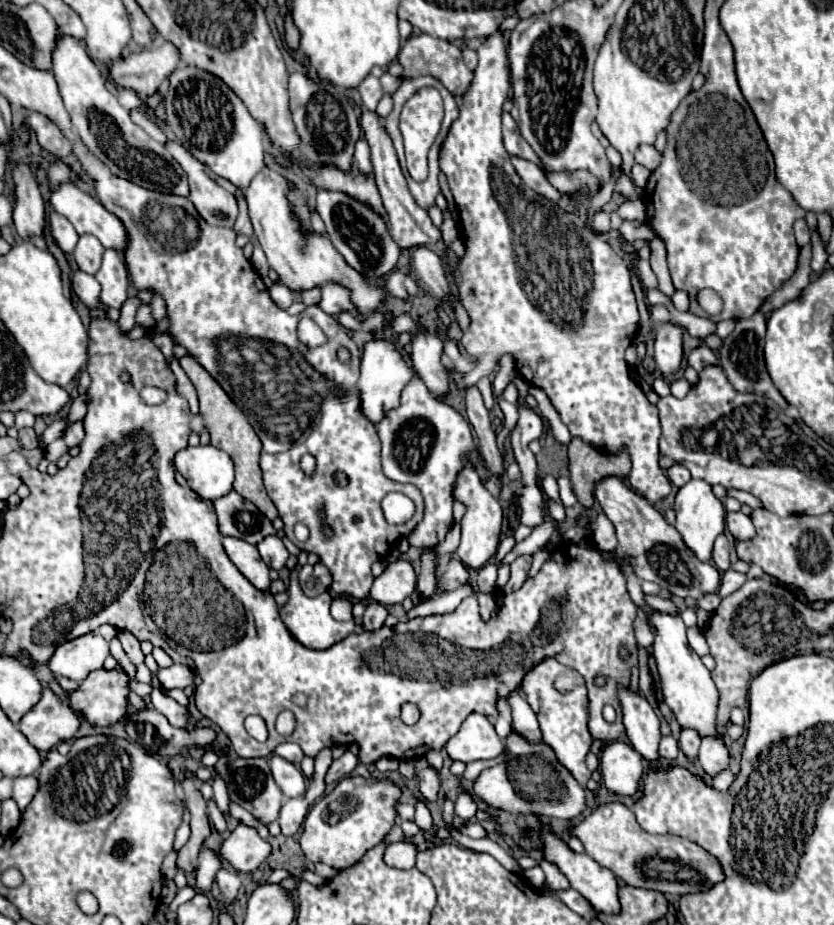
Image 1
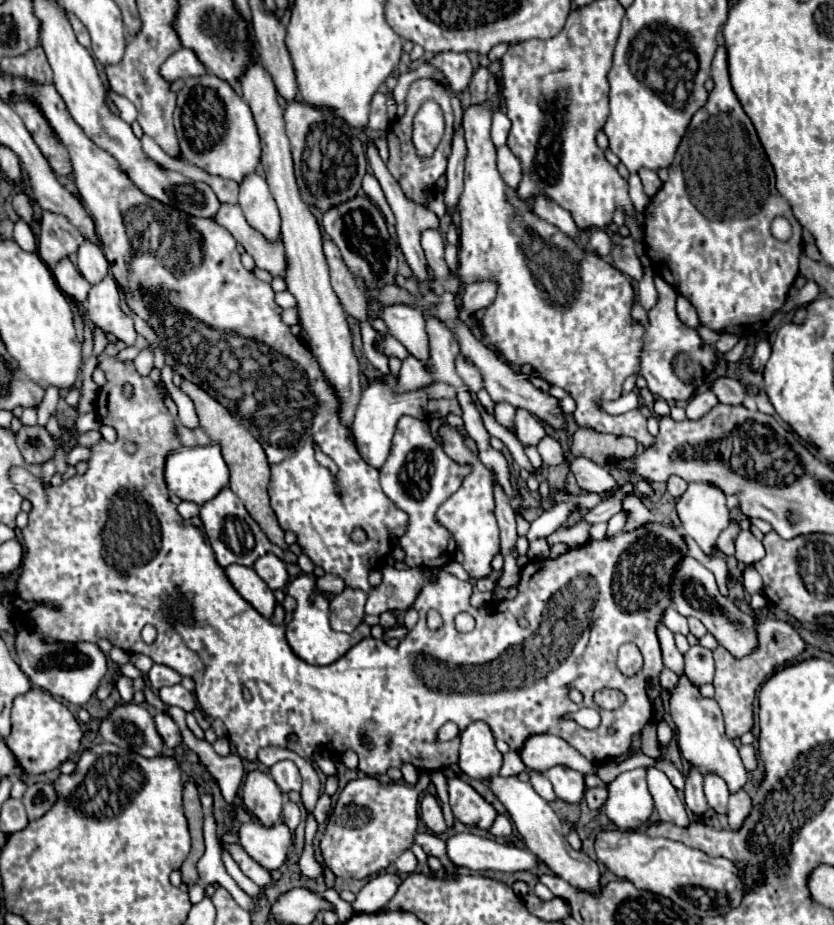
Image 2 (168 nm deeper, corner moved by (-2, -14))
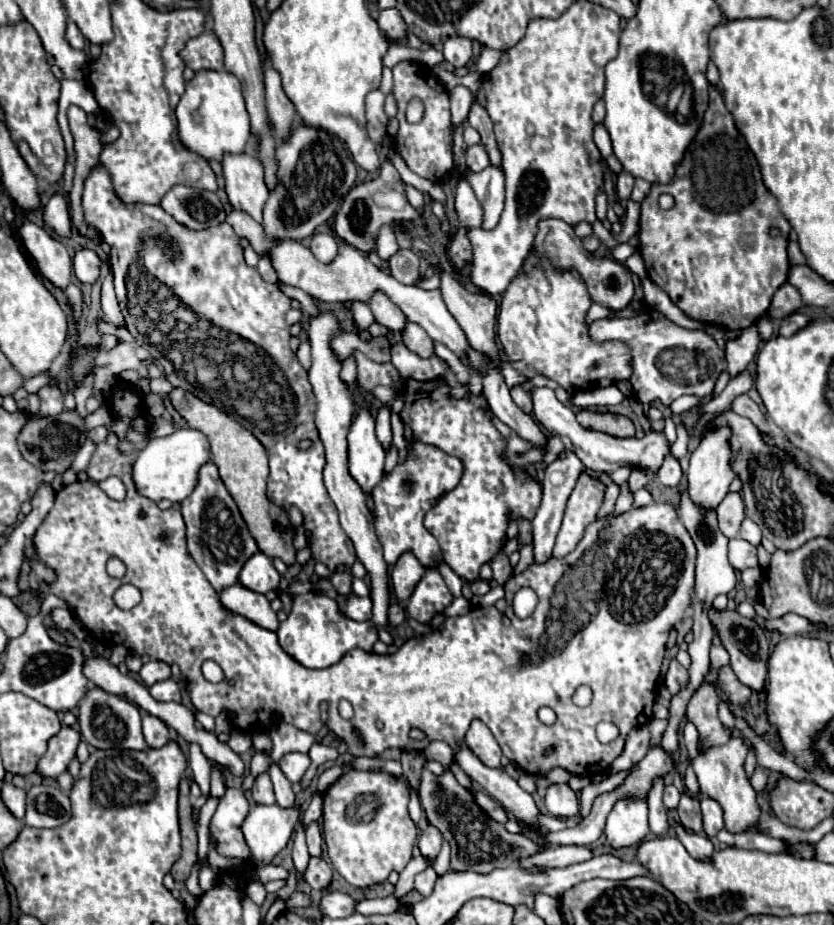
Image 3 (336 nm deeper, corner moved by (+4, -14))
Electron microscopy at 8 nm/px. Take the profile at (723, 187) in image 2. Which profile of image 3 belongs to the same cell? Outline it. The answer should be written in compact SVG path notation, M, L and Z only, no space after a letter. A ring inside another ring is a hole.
M710 86L710 104L708 104L708 110L704 114L704 124L702 128L698 130L694 142L690 144L684 160L678 164L678 170L676 170L676 178L672 184L654 184L652 186L652 192L646 196L646 200L640 204L640 230L638 230L638 238L640 238L640 254L642 254L642 260L646 264L646 272L648 272L648 278L658 284L668 296L670 300L684 312L688 314L690 318L694 320L700 320L700 322L706 322L706 324L712 324L712 326L720 326L724 330L744 330L752 324L756 324L760 320L760 316L766 314L770 302L772 302L772 296L774 292L786 282L788 278L788 256L786 256L786 244L788 244L788 232L790 232L790 222L784 218L784 214L778 210L778 200L768 192L768 188L764 186L762 182L762 176L760 176L760 170L758 170L758 164L756 164L756 158L754 154L750 152L746 140L740 136L740 132L736 130L734 126L734 120L730 116L730 112L726 110L724 106L724 100L722 96L716 92L714 86ZM660 194L672 194L676 204L674 208L670 210L662 210L658 206L658 198ZM772 228L778 228L780 234L778 236L772 236L770 230Z

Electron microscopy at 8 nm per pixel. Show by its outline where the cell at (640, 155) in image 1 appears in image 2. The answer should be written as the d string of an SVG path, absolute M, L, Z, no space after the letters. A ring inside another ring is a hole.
M640 168L640 170L638 170L638 176L642 178L644 192L646 192L648 196L654 196L654 194L658 192L658 188L662 186L662 180L660 180L658 174L656 174L654 170L650 170L650 168Z

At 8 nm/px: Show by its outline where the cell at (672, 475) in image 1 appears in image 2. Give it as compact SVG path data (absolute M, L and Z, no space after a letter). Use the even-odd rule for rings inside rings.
M670 476L670 480L668 480L666 484L668 484L668 492L670 492L674 498L680 498L680 496L686 492L686 488L688 488L688 482L684 482L684 480L678 478L678 476Z

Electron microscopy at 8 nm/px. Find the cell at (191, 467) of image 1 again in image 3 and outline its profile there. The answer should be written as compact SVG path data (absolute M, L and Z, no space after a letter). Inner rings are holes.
M178 428L174 434L164 438L148 438L144 450L138 452L132 464L132 480L138 492L154 502L166 498L170 502L182 502L196 486L198 470L210 460L210 444L202 432L192 428Z

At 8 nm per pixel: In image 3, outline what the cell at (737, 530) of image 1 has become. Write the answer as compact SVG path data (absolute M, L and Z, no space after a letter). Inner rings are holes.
M732 538L730 540L730 564L734 570L746 570L746 568L756 568L758 558L756 558L756 548L742 540L742 538Z

